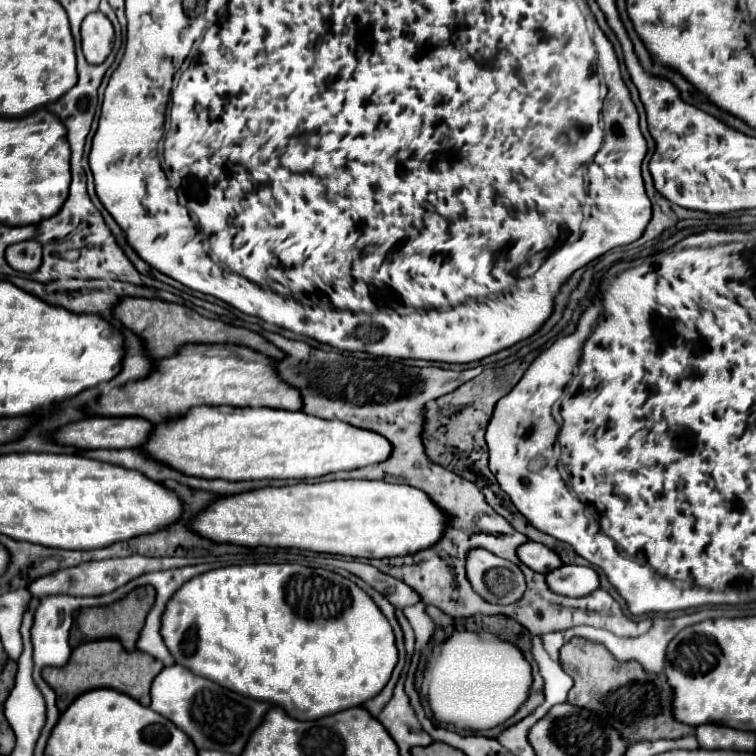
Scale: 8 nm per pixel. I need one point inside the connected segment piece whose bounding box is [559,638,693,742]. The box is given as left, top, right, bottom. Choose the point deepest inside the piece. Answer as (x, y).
(638, 705)

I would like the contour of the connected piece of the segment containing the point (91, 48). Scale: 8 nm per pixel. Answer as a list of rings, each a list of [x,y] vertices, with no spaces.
[[[93,12],[81,24],[81,38],[85,60],[91,64],[103,64],[113,50],[113,24],[101,12]]]

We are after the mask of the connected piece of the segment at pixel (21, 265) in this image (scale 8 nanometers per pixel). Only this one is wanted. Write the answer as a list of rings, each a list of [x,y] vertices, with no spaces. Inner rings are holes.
[[[37,240],[11,244],[5,252],[5,258],[9,266],[15,268],[17,272],[25,272],[25,274],[37,272],[41,266],[41,244]]]

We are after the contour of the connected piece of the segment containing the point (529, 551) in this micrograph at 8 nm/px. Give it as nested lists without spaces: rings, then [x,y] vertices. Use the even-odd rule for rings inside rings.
[[[525,542],[523,546],[517,548],[517,558],[529,566],[535,572],[545,574],[547,570],[553,570],[557,566],[561,566],[559,556],[553,550],[547,550],[547,546],[537,544],[537,542]]]

